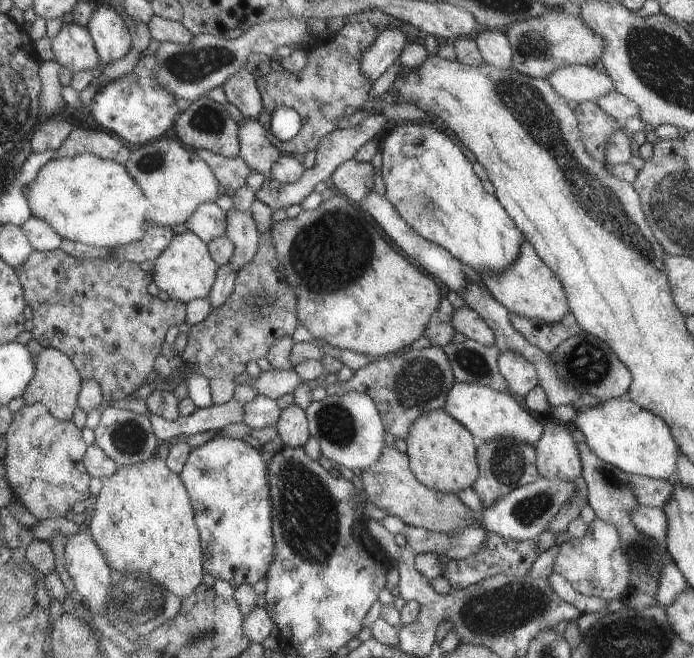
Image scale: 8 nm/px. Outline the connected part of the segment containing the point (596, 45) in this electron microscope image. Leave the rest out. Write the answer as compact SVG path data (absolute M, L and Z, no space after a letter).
M561 8L549 10L549 17L535 17L505 28L504 34L514 54L512 69L534 79L546 79L561 67L594 66L605 50L605 41L592 32L580 16L566 13Z

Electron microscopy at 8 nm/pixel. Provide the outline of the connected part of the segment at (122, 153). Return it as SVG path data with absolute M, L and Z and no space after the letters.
M74 127L62 147L57 149L51 160L73 158L89 153L102 159L118 161L127 164L131 152L120 140L112 134L101 130Z

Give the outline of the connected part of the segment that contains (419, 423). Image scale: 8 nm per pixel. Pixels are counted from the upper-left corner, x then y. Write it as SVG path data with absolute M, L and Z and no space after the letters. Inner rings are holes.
M444 408L422 414L413 425L407 442L406 454L413 473L428 489L458 495L458 492L472 487L481 475L480 464L476 462L474 436Z

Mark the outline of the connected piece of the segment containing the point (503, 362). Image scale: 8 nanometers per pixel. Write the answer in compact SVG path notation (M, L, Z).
M505 350L499 354L497 364L500 375L507 381L508 391L518 397L526 397L540 384L534 366L517 353Z

